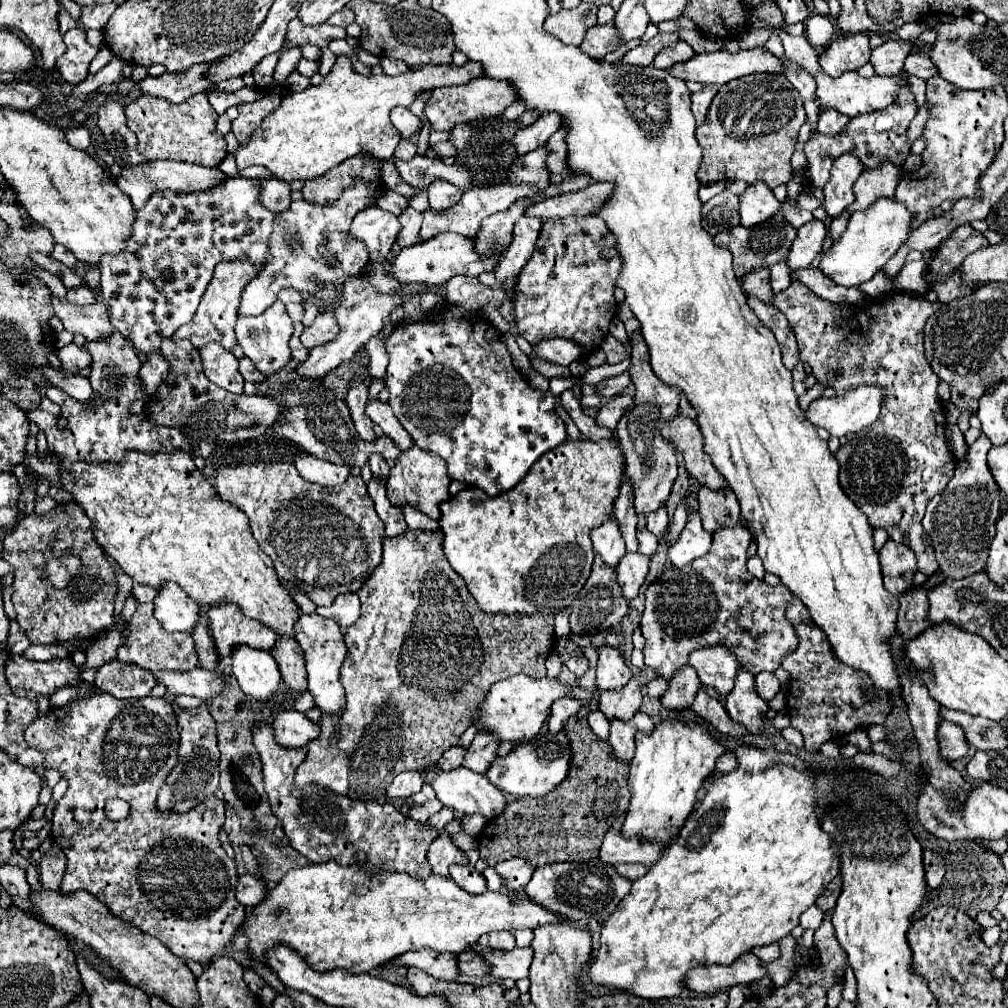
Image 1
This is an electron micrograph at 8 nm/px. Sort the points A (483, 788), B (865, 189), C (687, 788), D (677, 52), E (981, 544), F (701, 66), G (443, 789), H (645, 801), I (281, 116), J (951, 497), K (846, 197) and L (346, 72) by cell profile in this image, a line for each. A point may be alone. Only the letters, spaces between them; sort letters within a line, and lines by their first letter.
A G
B
C H
D
E J
F
I L
K

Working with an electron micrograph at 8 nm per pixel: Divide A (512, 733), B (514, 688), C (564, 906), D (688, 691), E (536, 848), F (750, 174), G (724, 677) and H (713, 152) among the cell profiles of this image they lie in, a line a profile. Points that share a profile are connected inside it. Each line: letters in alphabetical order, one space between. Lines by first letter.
A B
C
D
E
F H
G

